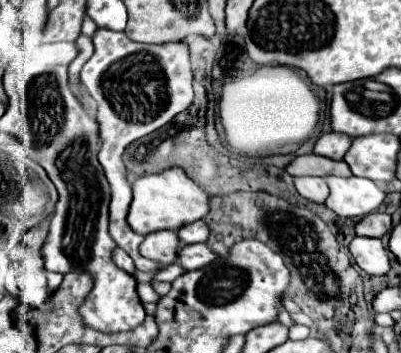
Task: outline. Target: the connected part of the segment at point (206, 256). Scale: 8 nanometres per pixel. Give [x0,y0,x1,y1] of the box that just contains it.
[177,243,217,271]

